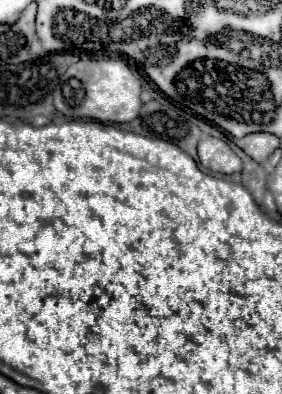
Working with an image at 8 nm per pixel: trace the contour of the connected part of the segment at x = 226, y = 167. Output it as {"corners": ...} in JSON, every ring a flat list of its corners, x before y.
{"corners":[[204,137,198,145,198,157,200,163,214,171,214,173,240,173,242,171,242,159,230,149,230,145,216,137]]}

